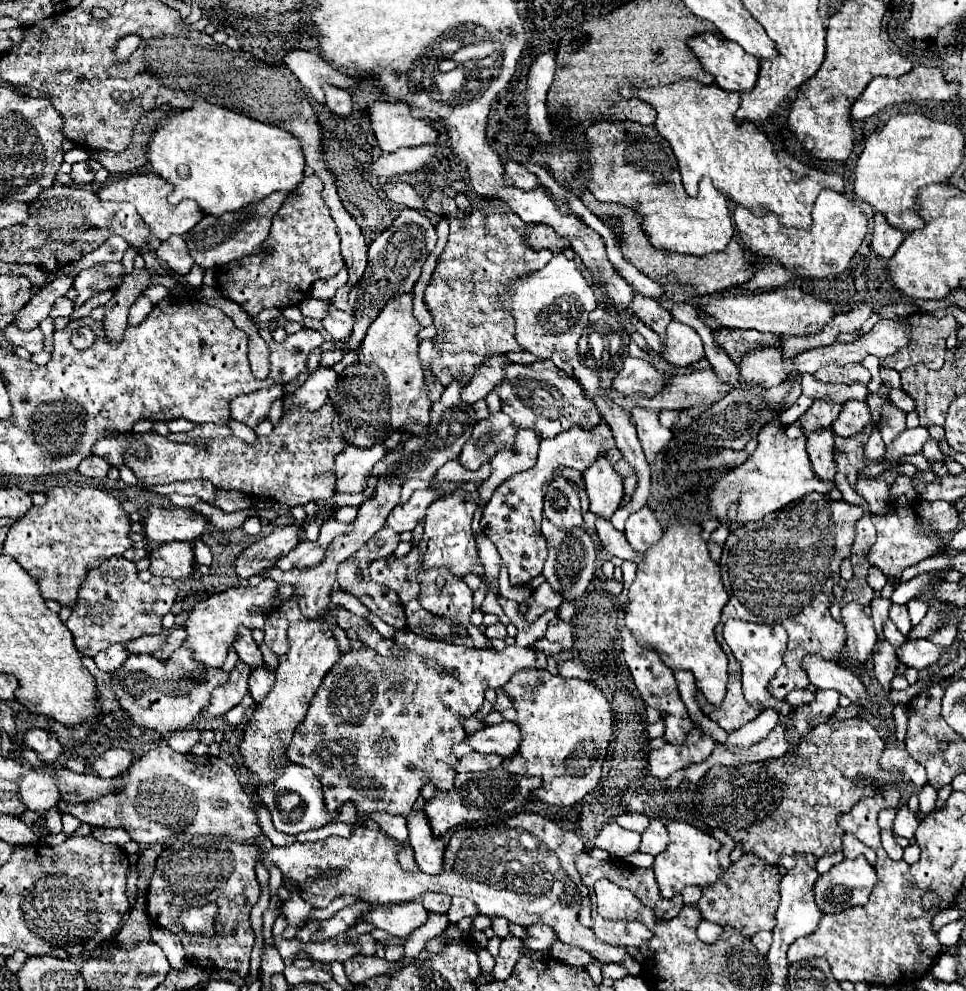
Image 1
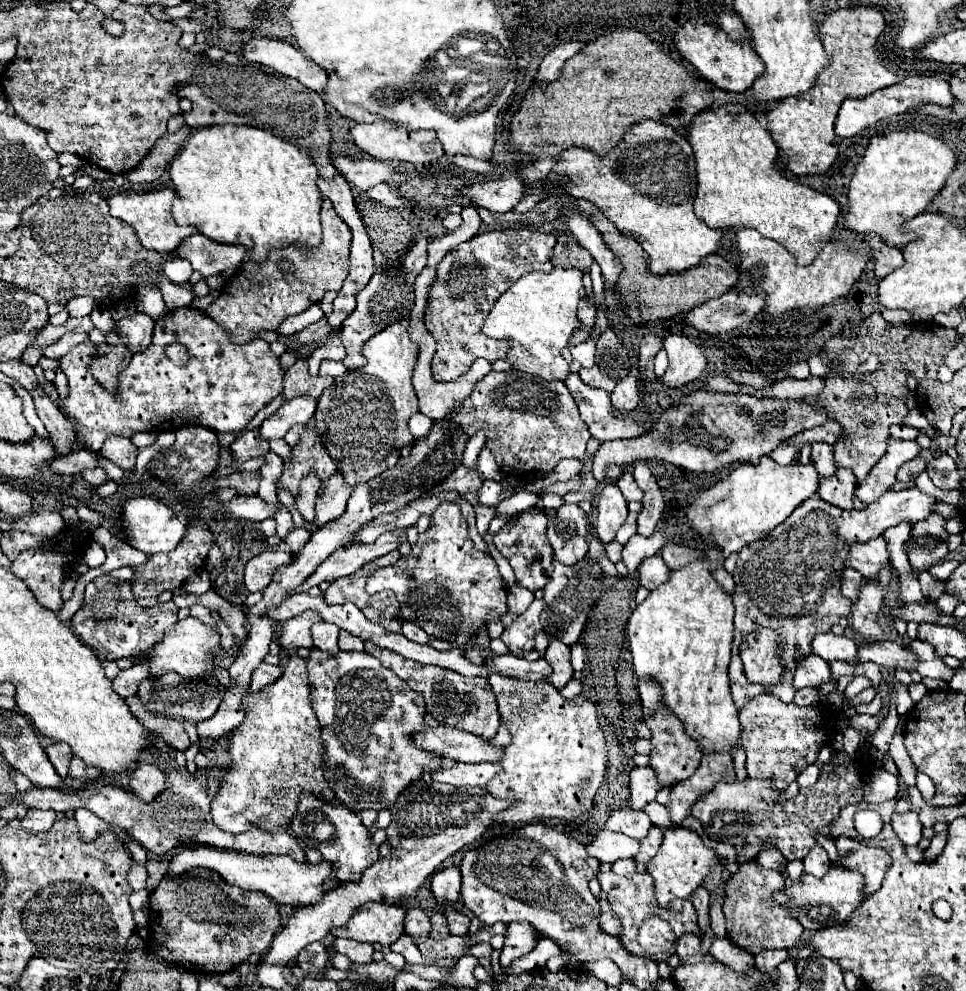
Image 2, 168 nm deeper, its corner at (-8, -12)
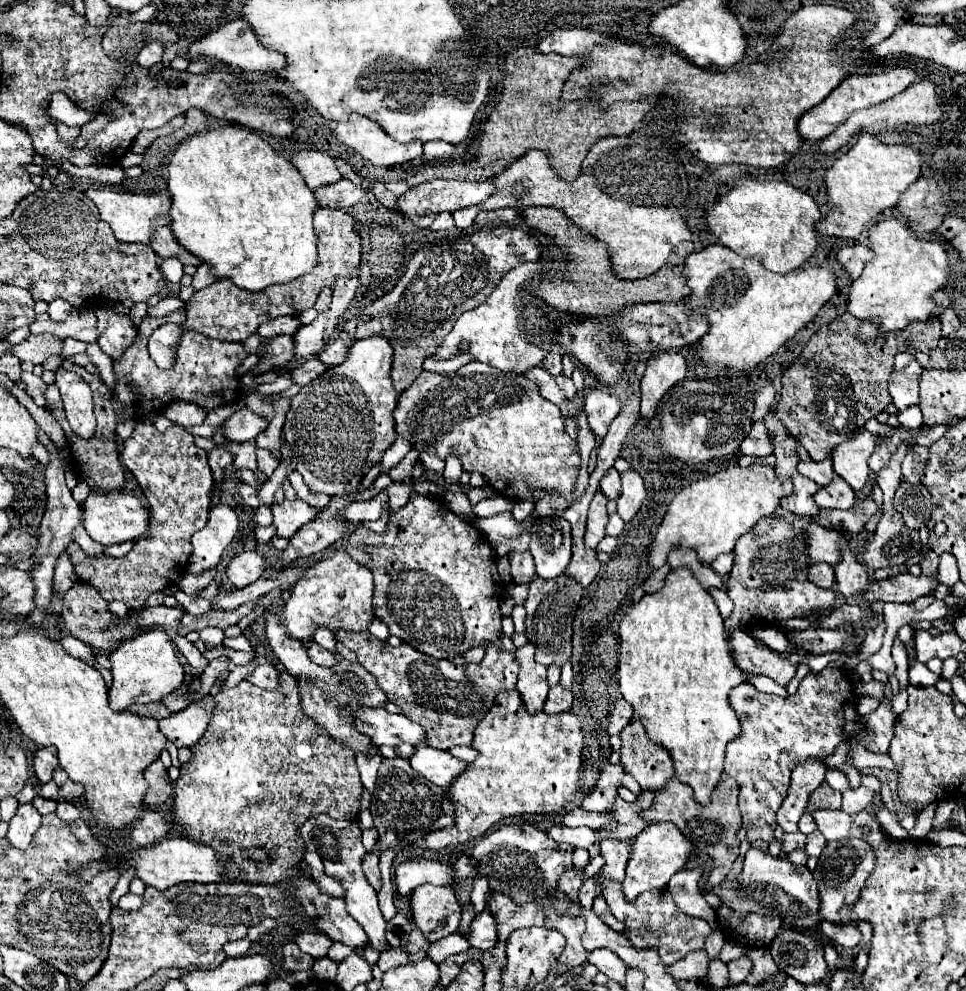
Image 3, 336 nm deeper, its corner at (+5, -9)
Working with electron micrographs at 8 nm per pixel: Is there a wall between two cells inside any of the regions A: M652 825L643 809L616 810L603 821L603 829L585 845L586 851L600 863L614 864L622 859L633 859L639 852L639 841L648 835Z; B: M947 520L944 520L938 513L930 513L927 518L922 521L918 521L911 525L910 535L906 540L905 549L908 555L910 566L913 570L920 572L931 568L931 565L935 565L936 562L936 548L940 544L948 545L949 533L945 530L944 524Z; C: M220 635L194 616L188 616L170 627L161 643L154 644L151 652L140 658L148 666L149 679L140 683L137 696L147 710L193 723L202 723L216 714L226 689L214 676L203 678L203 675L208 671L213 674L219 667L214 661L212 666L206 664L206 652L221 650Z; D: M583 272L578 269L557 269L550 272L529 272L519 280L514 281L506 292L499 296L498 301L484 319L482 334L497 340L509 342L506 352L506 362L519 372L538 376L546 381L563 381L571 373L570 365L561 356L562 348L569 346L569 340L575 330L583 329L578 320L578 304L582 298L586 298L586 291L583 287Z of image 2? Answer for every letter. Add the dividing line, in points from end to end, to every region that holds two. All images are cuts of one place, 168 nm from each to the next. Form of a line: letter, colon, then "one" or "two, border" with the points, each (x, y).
A: two, border (603, 829), (619, 831), (638, 841)
B: one
C: two, border (202, 677), (186, 678), (175, 672), (168, 672), (159, 678), (149, 679)
D: one

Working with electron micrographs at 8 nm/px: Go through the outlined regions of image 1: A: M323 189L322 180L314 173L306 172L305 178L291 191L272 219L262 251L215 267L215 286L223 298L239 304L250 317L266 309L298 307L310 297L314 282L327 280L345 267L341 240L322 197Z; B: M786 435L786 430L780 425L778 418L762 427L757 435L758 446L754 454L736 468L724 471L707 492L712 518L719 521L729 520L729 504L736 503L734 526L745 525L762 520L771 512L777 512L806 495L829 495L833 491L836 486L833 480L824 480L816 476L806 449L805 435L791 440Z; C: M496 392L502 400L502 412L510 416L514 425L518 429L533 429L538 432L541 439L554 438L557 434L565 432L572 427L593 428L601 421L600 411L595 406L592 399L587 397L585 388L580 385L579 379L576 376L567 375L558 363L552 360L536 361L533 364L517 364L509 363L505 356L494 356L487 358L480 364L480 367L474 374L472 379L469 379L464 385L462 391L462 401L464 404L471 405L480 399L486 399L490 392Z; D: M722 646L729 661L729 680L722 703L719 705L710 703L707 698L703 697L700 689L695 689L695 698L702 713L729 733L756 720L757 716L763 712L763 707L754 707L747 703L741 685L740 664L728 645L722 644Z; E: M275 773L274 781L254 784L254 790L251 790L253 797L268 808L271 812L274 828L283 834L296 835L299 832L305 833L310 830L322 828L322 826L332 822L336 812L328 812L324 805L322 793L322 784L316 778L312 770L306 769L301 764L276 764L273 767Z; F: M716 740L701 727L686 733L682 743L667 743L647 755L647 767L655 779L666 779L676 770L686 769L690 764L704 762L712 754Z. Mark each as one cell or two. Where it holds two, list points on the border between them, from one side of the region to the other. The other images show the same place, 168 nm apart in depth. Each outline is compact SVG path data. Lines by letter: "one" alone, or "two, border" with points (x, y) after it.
A: one
B: one
C: two, border (509, 363), (504, 367), (504, 375), (493, 388), (494, 390)
D: one
E: one
F: one

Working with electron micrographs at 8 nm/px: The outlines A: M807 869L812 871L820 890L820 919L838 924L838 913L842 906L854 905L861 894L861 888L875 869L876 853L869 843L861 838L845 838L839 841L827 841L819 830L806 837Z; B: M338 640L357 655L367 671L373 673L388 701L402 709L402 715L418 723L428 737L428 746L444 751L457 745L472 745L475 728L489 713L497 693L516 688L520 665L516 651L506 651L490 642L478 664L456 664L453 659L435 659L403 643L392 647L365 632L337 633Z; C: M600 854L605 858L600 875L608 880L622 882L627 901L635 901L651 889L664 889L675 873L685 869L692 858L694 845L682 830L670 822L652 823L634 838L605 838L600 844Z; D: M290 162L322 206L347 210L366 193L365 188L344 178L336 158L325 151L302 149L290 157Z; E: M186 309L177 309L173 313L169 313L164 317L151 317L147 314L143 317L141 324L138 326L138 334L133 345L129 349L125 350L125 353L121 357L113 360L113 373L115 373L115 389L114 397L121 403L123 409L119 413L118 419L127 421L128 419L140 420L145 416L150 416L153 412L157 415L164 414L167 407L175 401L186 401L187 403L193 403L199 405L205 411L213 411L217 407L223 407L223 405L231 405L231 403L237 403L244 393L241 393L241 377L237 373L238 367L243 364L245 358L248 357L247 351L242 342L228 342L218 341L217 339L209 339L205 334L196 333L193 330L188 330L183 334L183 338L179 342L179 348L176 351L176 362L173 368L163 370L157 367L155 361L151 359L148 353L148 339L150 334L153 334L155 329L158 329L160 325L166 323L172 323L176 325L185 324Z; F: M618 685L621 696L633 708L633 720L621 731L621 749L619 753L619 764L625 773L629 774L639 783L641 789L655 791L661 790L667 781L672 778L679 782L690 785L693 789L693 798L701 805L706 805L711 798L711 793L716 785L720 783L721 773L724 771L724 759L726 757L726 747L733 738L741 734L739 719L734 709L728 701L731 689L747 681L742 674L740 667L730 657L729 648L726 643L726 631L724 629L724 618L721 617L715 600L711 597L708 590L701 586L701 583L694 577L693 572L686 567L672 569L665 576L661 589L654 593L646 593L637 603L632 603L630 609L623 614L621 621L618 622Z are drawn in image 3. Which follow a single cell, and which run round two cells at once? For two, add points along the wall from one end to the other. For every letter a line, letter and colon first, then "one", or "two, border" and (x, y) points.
A: two, border (827, 841), (821, 849), (812, 871)
B: one
C: two, border (634, 838), (632, 840), (632, 851), (628, 857), (622, 881)
D: two, border (344, 178), (336, 183), (319, 187), (314, 192)
E: one
F: two, border (633, 718), (639, 718), (648, 735), (661, 744), (670, 754), (674, 766), (674, 777)

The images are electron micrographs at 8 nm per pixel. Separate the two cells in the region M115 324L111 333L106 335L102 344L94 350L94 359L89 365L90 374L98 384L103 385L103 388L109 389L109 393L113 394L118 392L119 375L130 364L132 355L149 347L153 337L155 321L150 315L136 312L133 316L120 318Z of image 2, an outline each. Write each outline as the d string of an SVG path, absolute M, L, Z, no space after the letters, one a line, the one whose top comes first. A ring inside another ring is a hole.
M136 312L133 316L120 318L115 324L113 330L120 335L132 355L149 347L155 326L155 321L150 315Z
M112 330L105 336L102 344L94 350L94 359L90 362L90 374L109 393L116 394L119 386L119 375L132 360L130 349L123 344L120 335Z

